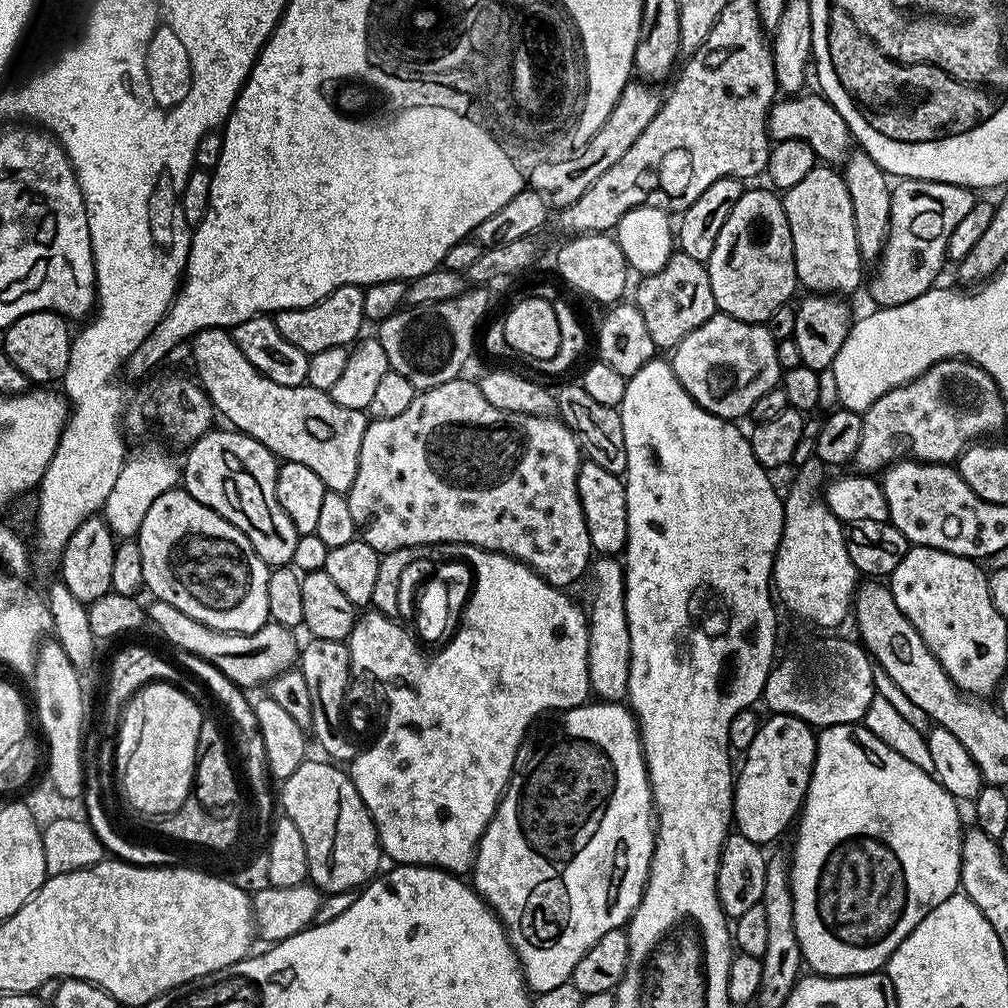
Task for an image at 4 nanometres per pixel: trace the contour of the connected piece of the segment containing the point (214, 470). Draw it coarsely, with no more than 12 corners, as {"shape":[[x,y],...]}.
{"shape":[[245,432],[187,449],[182,487],[238,526],[269,566],[292,563],[278,458]]}

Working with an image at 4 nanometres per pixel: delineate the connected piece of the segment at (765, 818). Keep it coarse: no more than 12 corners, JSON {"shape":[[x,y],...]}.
{"shape":[[772,714],[732,789],[737,833],[793,827],[816,761],[802,718]]}

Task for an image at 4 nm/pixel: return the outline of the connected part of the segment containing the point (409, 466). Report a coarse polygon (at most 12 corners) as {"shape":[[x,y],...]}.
{"shape":[[457,378],[369,419],[381,554],[469,544],[571,589],[580,443]]}

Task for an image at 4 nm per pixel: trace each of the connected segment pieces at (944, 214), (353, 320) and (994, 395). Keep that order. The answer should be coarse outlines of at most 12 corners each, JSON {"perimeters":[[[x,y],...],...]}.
{"perimeters":[[[901,179],[868,292],[889,308],[926,294],[973,189]],[[364,288],[275,313],[278,334],[311,354],[351,345],[366,324]],[[931,364],[862,414],[855,471],[959,461],[1004,396],[980,365]]]}

